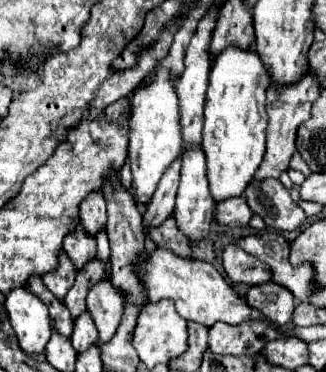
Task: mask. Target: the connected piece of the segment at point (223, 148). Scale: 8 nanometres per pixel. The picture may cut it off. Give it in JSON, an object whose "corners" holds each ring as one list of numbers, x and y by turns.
{"corners":[[228,48,214,58,204,106,202,148,208,162,210,192,216,202,242,196,262,162,266,152,266,90,270,80,270,68,262,64,262,58,254,48,246,48,246,52,242,52,242,48]]}

